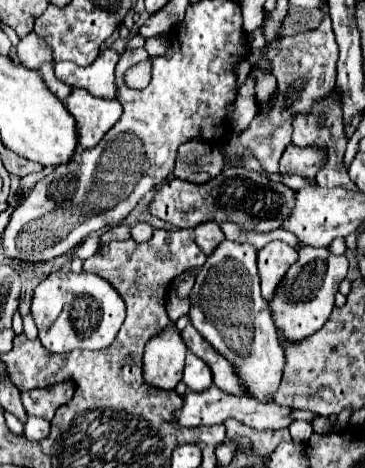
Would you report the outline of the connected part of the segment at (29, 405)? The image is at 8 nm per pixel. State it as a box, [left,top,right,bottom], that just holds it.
[22,379,76,421]

